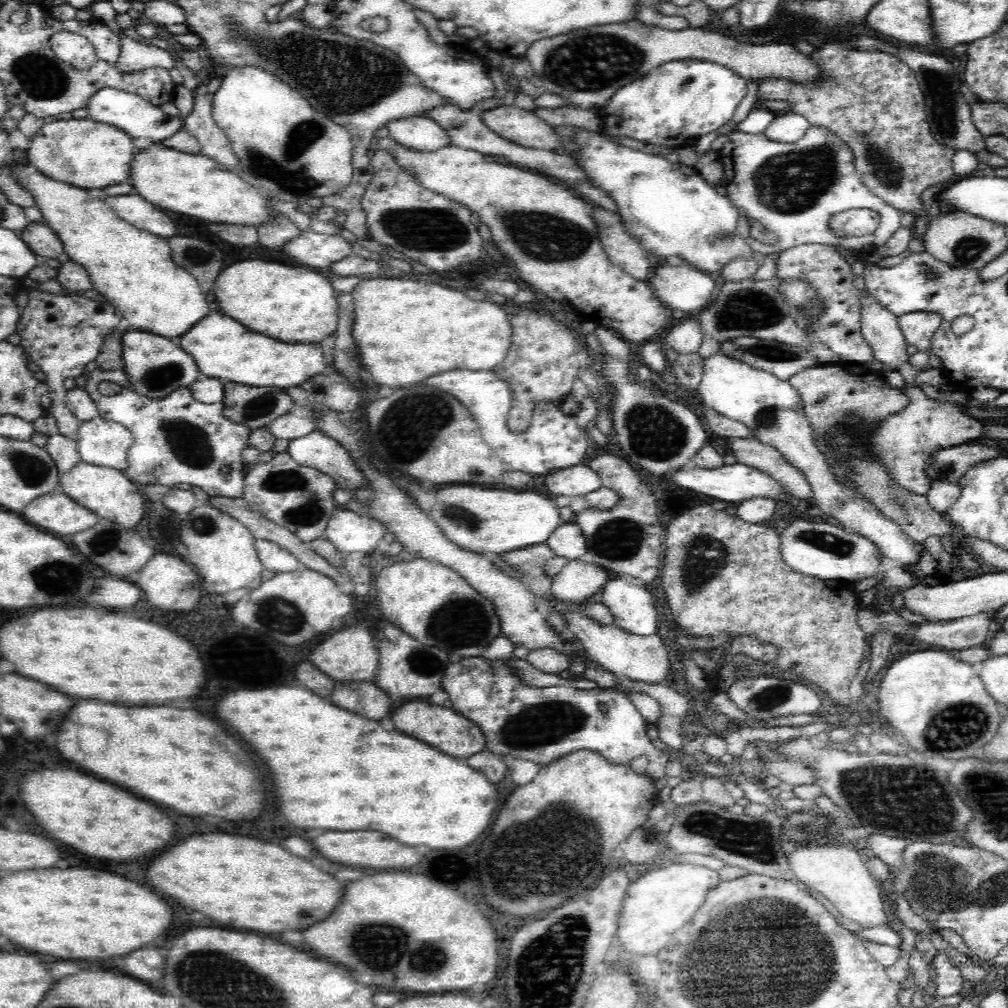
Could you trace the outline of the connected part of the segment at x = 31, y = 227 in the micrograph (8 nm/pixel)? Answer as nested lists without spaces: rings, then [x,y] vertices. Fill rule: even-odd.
[[[30,223],[19,235],[42,261],[56,259],[63,252],[62,240],[46,224]]]

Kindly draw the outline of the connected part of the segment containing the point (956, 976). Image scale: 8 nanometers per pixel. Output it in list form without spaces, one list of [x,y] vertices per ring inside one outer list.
[[[938,951],[934,962],[930,964],[933,974],[936,976],[936,998],[934,1000],[954,996],[962,988],[964,978],[950,960],[952,959],[946,953]]]

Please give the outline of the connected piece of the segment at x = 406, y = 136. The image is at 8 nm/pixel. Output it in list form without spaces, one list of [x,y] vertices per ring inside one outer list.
[[[415,116],[394,120],[386,127],[389,136],[408,150],[436,152],[450,145],[448,133],[430,117]]]

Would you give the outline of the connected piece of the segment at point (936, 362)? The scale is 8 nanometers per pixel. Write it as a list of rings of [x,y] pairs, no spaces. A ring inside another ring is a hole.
[[[909,312],[898,320],[906,344],[913,344],[919,351],[930,351],[930,364],[942,369],[942,361],[932,352],[933,336],[941,326],[941,316],[934,312]]]

